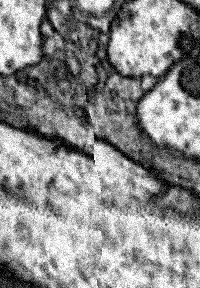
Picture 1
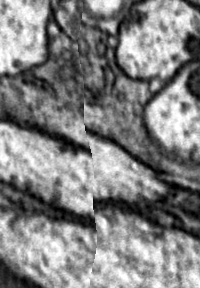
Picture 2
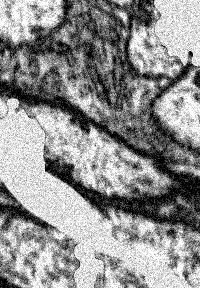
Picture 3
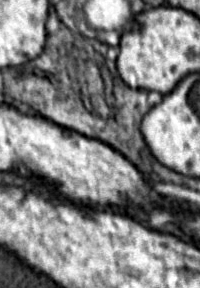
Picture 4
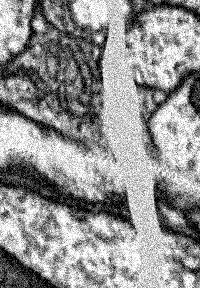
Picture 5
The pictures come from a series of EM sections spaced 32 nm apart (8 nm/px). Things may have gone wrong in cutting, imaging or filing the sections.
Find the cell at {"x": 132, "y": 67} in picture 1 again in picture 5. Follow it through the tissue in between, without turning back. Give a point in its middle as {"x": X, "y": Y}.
{"x": 169, "y": 42}

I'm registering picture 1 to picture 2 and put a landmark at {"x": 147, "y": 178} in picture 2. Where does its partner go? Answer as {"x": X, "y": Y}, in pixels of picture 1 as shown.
{"x": 138, "y": 177}

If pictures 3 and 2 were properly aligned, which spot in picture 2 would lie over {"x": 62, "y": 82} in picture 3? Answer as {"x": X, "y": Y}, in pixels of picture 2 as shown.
{"x": 47, "y": 113}

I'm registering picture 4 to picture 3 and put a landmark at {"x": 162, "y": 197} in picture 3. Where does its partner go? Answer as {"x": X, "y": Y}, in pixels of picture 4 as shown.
{"x": 153, "y": 211}

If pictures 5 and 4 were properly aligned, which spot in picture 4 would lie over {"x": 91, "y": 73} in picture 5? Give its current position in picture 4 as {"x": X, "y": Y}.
{"x": 111, "y": 75}

